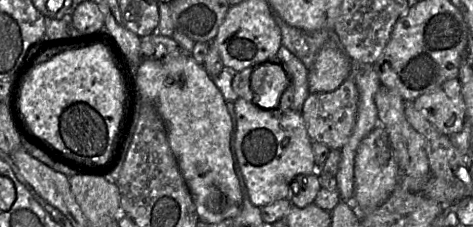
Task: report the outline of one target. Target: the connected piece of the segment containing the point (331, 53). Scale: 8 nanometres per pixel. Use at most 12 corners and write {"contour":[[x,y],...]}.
{"contour":[[323,47],[308,69],[310,94],[335,91],[351,75],[345,51]]}

